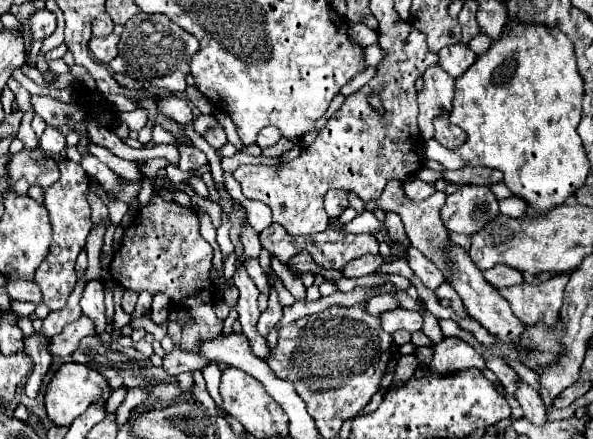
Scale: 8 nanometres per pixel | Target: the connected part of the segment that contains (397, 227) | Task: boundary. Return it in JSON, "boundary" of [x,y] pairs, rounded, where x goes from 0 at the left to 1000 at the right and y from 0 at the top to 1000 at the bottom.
{"boundary":[[[653,485],[653,499],[649,499],[649,517],[653,517],[653,531],[659,540],[663,554],[673,554],[680,558],[683,567],[693,563],[690,544],[686,544],[686,531],[680,522],[680,508],[676,508],[676,494],[669,485]]]}

